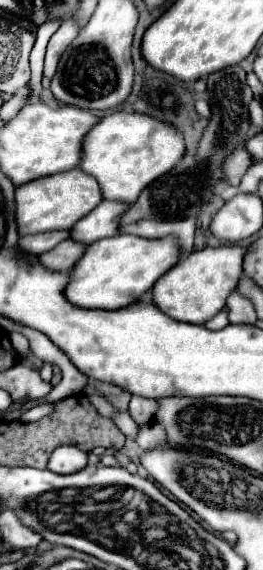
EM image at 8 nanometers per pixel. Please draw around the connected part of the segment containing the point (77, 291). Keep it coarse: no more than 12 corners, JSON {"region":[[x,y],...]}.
{"region":[[105,237],[75,263],[67,299],[139,301],[181,259],[177,237]]}

